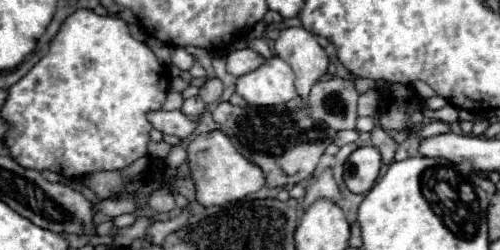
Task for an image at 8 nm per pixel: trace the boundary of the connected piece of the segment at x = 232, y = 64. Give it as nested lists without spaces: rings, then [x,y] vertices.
[[[239,49],[239,51],[231,51],[227,55],[227,71],[235,77],[255,71],[257,67],[261,67],[261,63],[265,63],[265,57],[255,53],[253,49]]]

